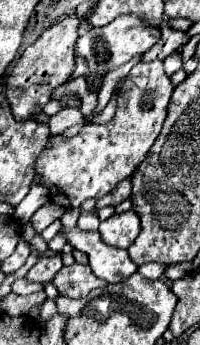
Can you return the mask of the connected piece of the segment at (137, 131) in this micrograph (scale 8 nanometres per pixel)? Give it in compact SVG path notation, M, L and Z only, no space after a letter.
M161 60L139 62L115 86L117 112L115 112L111 122L107 122L107 124L87 124L73 138L63 138L63 134L57 134L57 136L51 134L45 150L35 160L35 176L39 176L41 184L49 190L51 202L59 204L63 208L79 208L87 198L101 198L101 196L109 194L121 180L129 178L135 172L135 168L139 166L139 162L147 156L147 152L151 150L155 138L161 132L173 88L175 86L171 84L169 76L165 74Z

